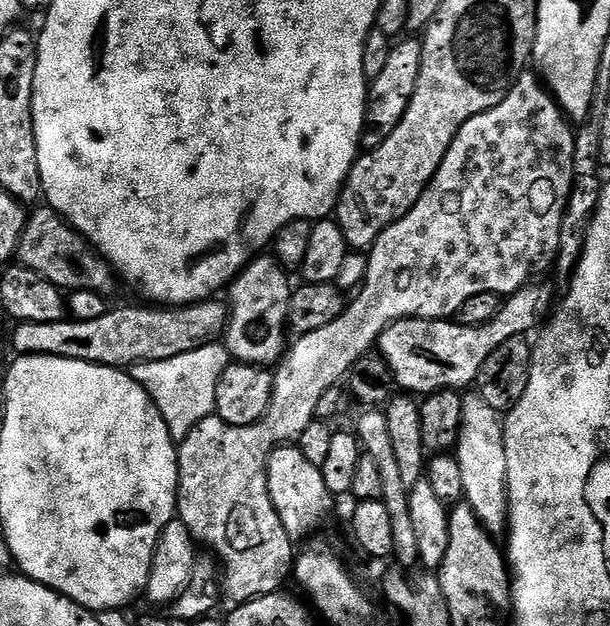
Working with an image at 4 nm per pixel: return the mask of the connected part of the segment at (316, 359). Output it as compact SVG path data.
M529 71L522 72L521 76L513 82L508 95L503 99L503 103L499 103L495 107L488 109L487 112L475 115L467 123L463 123L463 127L455 135L455 139L443 159L443 163L439 163L439 167L435 171L431 183L423 191L423 195L415 203L415 207L411 207L411 211L407 211L407 215L403 215L397 221L389 224L375 239L372 249L368 250L367 253L369 262L365 265L365 286L362 287L361 294L357 297L357 302L354 305L353 302L346 304L345 310L341 312L341 317L331 323L327 323L327 327L323 327L319 331L302 333L296 338L297 342L294 345L292 342L288 346L287 352L282 356L273 373L273 394L271 395L269 410L263 415L263 419L253 425L235 427L234 425L228 425L220 417L214 415L203 419L180 441L177 450L176 516L187 527L187 531L191 531L194 542L208 547L215 554L218 562L223 566L224 592L228 596L230 593L235 599L234 602L244 603L254 601L257 597L262 597L268 593L276 593L284 586L281 584L288 577L290 580L291 574L294 572L295 552L293 553L293 549L295 549L295 542L287 535L287 531L283 527L283 523L271 503L271 495L267 491L265 460L269 458L271 450L276 449L279 445L296 442L297 438L303 435L303 431L307 431L307 427L317 417L317 408L319 407L321 396L327 390L334 388L338 384L336 381L340 377L342 380L348 374L352 365L359 359L363 359L372 350L369 349L372 345L374 348L374 345L381 336L381 332L387 326L394 325L397 321L408 321L410 319L414 321L443 321L452 318L457 313L459 307L463 307L463 303L467 303L467 299L471 299L471 295L483 295L484 293L508 295L519 291L523 286L530 284L536 278L533 277L536 273L544 271L545 264L548 261L550 264L554 260L557 248L559 247L559 223L565 214L565 204L571 191L573 139L575 133L565 114L558 107L553 94L545 88L544 84L532 72L530 73Z

